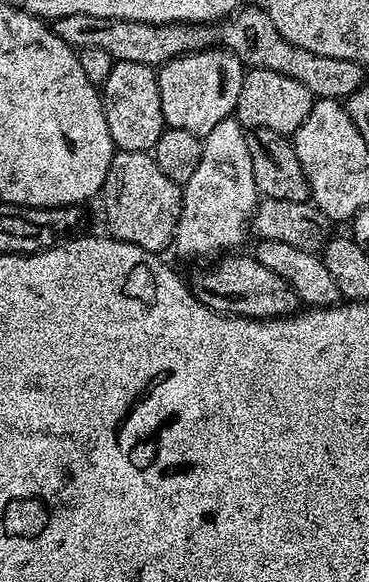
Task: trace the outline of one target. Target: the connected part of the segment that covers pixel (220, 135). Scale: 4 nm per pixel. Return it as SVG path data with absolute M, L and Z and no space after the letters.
M231 117L220 121L212 133L202 139L202 152L200 165L196 165L196 173L188 177L182 187L182 208L178 224L174 230L173 250L178 250L186 259L202 259L205 255L218 257L223 253L233 252L246 239L248 224L251 222L255 207L260 202L258 186L252 173L252 157L248 157L248 141L246 140L247 128Z

